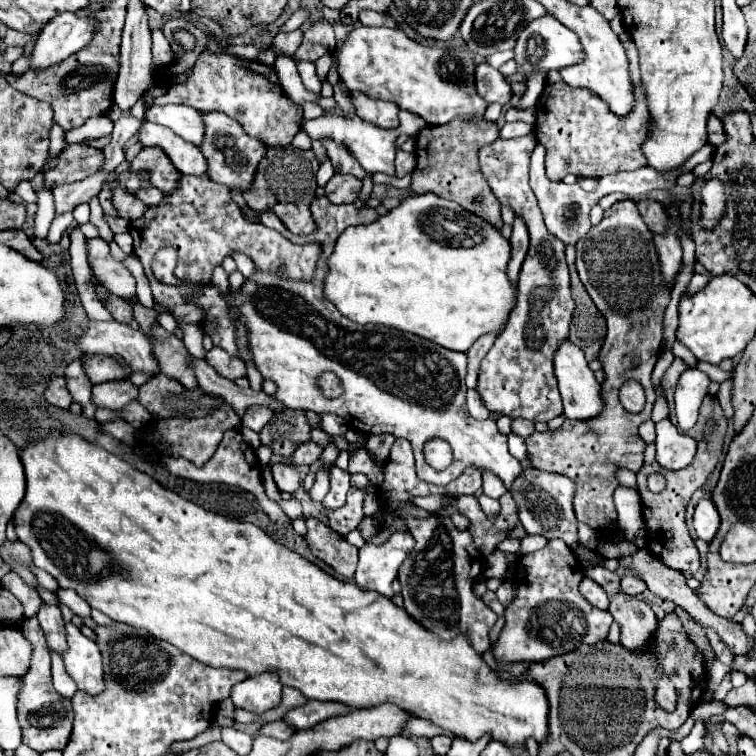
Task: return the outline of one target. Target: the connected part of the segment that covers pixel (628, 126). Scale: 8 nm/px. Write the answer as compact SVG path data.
M631 38L621 40L629 59L629 73L635 91L635 105L623 117L615 115L599 95L583 87L567 85L557 71L547 75L545 91L535 105L535 137L547 149L545 167L551 181L561 181L569 173L577 177L605 177L619 171L633 171L647 163L641 153L641 143L647 131L647 101L639 77L638 51Z

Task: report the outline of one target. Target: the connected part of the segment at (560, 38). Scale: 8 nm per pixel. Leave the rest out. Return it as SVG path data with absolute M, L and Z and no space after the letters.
M543 15L535 21L531 21L521 33L519 33L519 39L515 43L515 61L517 65L529 73L529 71L539 71L539 69L561 69L561 67L567 67L575 61L581 61L583 53L581 53L581 45L579 45L579 39L577 35L567 29L565 25L561 25L555 17L551 15Z

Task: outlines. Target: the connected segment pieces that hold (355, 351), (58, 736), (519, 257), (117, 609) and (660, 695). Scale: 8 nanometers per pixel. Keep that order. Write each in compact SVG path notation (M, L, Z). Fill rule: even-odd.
M325 195L315 197L311 203L311 213L317 221L317 231L313 235L307 237L297 237L291 231L287 231L287 227L281 223L281 219L271 211L253 211L257 217L257 223L263 223L271 229L277 229L283 237L287 237L291 243L317 243L321 245L321 257L317 261L317 269L311 281L291 281L291 279L279 279L277 273L273 271L261 271L255 269L253 275L241 285L239 291L229 291L229 295L221 295L221 291L209 283L209 285L195 285L189 281L177 281L175 285L189 285L193 289L191 293L191 301L201 307L205 311L203 317L203 329L205 333L213 339L213 345L223 347L231 356L239 355L239 347L237 347L237 335L235 335L235 321L229 315L229 305L227 303L241 303L237 305L237 313L239 313L239 321L245 325L247 329L247 349L253 357L253 365L259 369L259 373L263 375L263 379L275 381L277 385L277 393L275 399L283 401L289 409L311 409L317 413L335 413L339 417L343 417L347 421L349 427L365 433L365 435L377 435L377 433L391 433L395 437L403 437L413 445L413 453L415 453L415 461L417 461L417 477L425 483L433 483L433 485L447 485L449 481L453 481L455 477L459 477L459 473L463 473L465 467L477 467L477 469L489 469L493 471L509 489L513 479L521 473L521 463L509 453L507 449L507 435L499 433L495 421L489 417L485 421L477 421L469 415L467 411L467 385L465 385L465 375L467 375L467 353L459 353L459 351L451 351L445 349L433 341L427 341L423 337L411 335L411 333L403 333L391 327L383 327L383 325L359 325L355 321L349 321L347 317L343 317L335 305L331 305L325 297L323 297L323 273L325 273L325 259L329 257L335 239L339 237L339 233L349 227L349 225L361 225L361 223L371 223L377 219L377 213L373 209L363 209L359 211L355 205L333 205ZM323 371L333 371L343 387L345 393L337 399L327 399L319 393L315 379L323 373ZM431 437L441 437L445 441L449 441L451 449L453 449L453 465L443 469L443 471L435 471L433 467L429 467L429 463L423 457L423 443L429 441Z
M37 615L25 619L21 631L25 633L25 637L33 645L31 667L23 677L19 677L21 691L17 693L17 717L19 717L19 723L21 723L21 731L23 731L23 743L27 747L35 749L37 753L45 753L49 749L65 749L65 745L69 741L69 735L71 735L71 727L73 727L73 709L71 709L71 701L61 697L53 689L51 657L49 657L49 649L45 645L41 625L37 621Z
M515 217L513 235L511 235L509 243L511 243L511 259L507 265L507 277L509 277L511 285L517 287L519 269L521 269L521 263L523 263L523 259L527 255L527 247L529 247L529 233L527 233L527 227L523 227L523 221L519 221L519 217Z
M53 431L49 437L33 441L23 447L21 461L25 467L27 477L27 491L21 501L21 505L15 511L13 523L19 541L23 541L27 547L31 547L33 563L53 575L61 589L73 589L77 591L93 609L99 609L101 613L109 615L113 621L147 629L153 637L163 639L177 649L183 649L183 653L203 661L211 667L227 667L227 669L241 669L247 675L259 675L265 671L277 673L281 685L289 685L299 689L307 699L317 701L335 701L343 703L353 709L367 709L377 707L383 703L393 703L401 707L405 713L431 721L433 725L453 733L459 739L477 741L485 733L491 735L493 741L501 741L509 747L523 747L527 739L535 739L537 743L543 743L549 739L549 699L541 685L533 681L515 681L515 679L501 679L495 671L489 669L483 655L479 655L475 649L471 649L471 641L467 633L459 633L451 641L443 641L437 633L423 627L419 621L415 621L403 607L397 607L389 597L367 591L357 587L355 583L339 581L319 569L315 563L301 557L297 551L287 549L273 537L269 537L263 529L259 529L253 523L243 523L235 519L227 519L219 513L205 511L193 501L183 499L179 493L165 489L159 485L153 477L147 473L135 469L121 457L105 451L101 445L89 443L81 435L75 433L57 433Z
M669 677L657 679L655 701L657 701L657 705L659 705L663 711L667 711L667 713L675 711L675 707L677 707L677 693L675 693L675 689L673 689L673 684Z

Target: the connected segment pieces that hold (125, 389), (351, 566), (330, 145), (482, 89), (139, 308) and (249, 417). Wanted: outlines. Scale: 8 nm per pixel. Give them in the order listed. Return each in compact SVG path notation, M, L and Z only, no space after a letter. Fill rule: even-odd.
M115 379L115 381L95 385L93 397L95 397L97 407L109 407L109 409L121 413L125 409L125 405L137 401L137 391L139 391L139 387L135 387L131 383L131 379Z
M309 517L305 539L313 555L331 565L339 575L353 577L357 567L357 547L353 547L343 535L335 533L319 519Z
M327 137L321 139L321 143L323 143L323 147L327 149L327 155L331 157L331 163L333 163L333 167L335 167L337 173L351 173L351 175L355 175L355 177L359 177L359 179L365 177L363 167L359 165L359 161L355 159L355 155L353 155L347 147L337 145L335 141L331 141L331 139L327 139Z
M487 63L477 65L477 69L475 69L475 87L477 87L477 93L487 103L505 105L511 97L511 87L505 81L505 77Z
M135 305L135 307L133 307L133 311L135 311L135 319L137 319L137 321L139 321L139 325L141 325L141 331L143 331L143 333L147 333L147 331L151 329L151 325L157 321L155 311L145 309L143 305Z
M251 405L247 407L245 415L243 415L243 425L253 429L253 431L261 431L263 425L273 417L273 411L269 407L261 407L261 405Z

